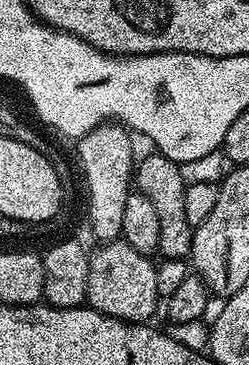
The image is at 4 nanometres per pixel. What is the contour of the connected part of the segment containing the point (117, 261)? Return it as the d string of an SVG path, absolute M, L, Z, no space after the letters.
M118 238L92 249L87 270L88 307L107 314L113 320L124 320L126 324L139 324L152 321L153 311L157 308L159 297L155 286L157 264L150 257L139 254Z

